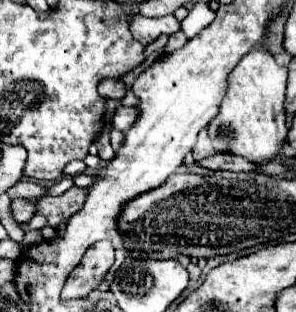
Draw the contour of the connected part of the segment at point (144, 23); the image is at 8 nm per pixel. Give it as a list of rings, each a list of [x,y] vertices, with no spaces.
[[[133,16],[129,20],[129,28],[133,38],[137,38],[143,46],[153,42],[165,32],[177,32],[179,20],[175,16],[163,16],[163,18],[145,18],[145,16]]]

